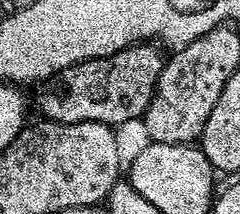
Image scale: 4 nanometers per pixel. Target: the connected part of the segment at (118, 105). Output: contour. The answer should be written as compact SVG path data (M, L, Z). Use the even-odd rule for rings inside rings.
M146 41L127 46L108 58L90 58L73 64L65 71L67 83L60 90L40 92L39 110L43 113L40 115L48 122L100 122L112 128L131 119L142 119L153 100L157 80L163 71L165 54L162 52L158 45Z

